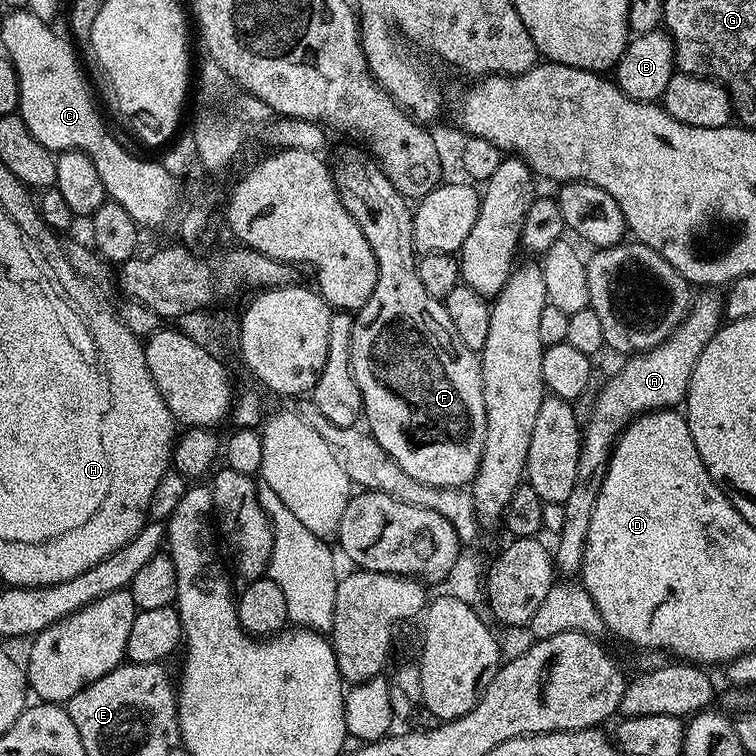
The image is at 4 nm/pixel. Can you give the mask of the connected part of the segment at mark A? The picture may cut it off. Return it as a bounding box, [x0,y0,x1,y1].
[554,290,722,578]

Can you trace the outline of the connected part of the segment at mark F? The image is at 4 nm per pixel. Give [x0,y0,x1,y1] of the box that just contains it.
[334,149,486,488]

